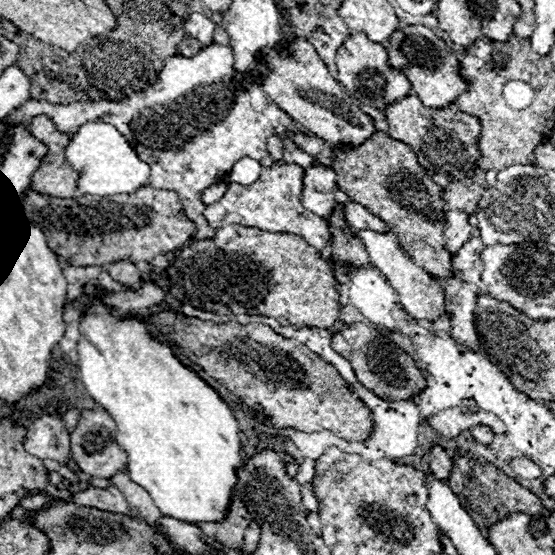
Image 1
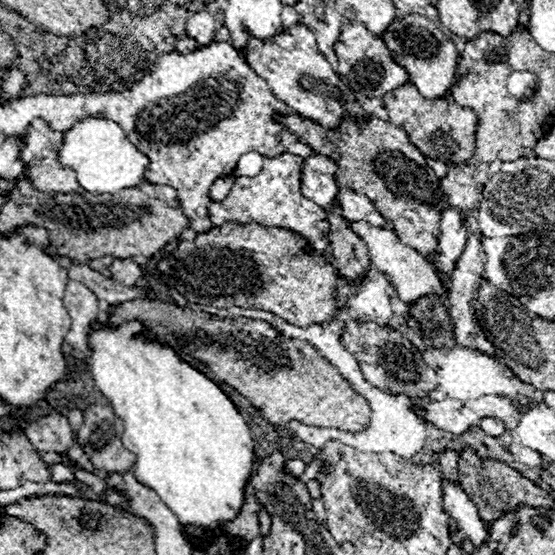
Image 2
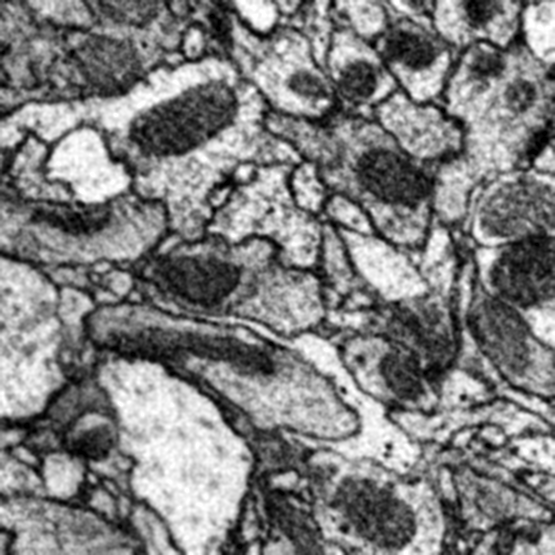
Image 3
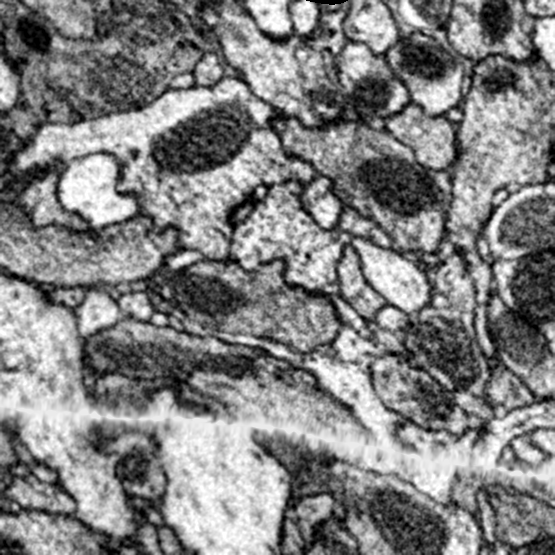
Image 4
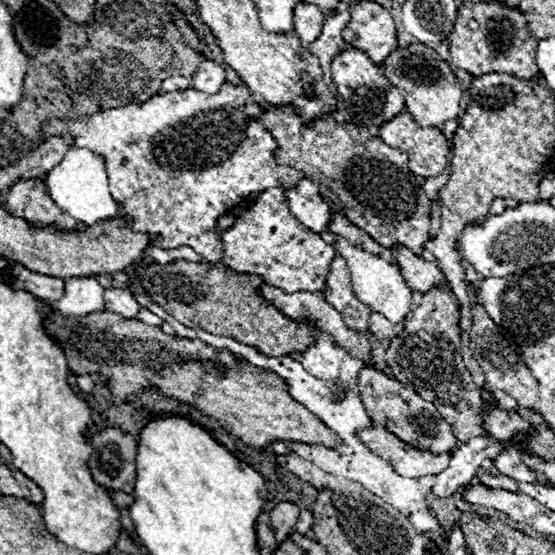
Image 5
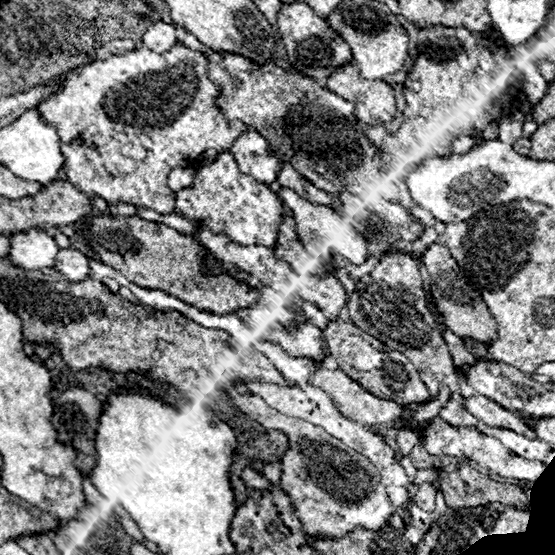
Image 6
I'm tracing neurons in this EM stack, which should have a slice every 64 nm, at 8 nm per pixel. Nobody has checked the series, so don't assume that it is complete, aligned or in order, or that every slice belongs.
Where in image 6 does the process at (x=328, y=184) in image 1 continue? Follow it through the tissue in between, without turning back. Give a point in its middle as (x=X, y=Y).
(x=251, y=154)

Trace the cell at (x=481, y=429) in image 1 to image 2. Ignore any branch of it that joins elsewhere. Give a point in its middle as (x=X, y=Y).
(x=493, y=427)

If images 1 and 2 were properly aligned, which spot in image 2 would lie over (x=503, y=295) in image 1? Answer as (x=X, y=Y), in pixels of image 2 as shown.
(x=508, y=286)

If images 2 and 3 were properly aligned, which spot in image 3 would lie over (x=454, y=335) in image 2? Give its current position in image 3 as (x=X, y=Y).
(x=449, y=344)

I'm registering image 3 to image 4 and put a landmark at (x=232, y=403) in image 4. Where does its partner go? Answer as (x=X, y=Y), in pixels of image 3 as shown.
(x=209, y=384)

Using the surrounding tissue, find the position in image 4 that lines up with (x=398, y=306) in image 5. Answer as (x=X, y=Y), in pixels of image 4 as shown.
(x=409, y=296)

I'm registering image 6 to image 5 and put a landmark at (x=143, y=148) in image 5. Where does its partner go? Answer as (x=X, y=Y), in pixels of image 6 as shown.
(x=95, y=107)

